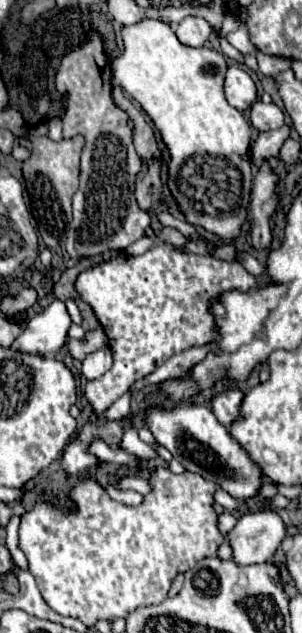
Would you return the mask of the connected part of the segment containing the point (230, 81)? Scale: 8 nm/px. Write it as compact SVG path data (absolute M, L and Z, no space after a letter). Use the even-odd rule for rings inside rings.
M232 64L224 76L224 96L236 110L248 110L256 100L256 86L246 70Z

